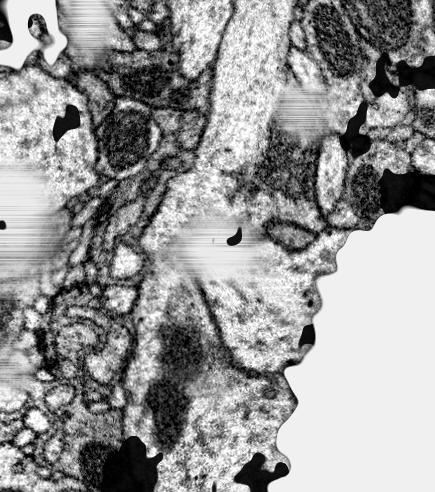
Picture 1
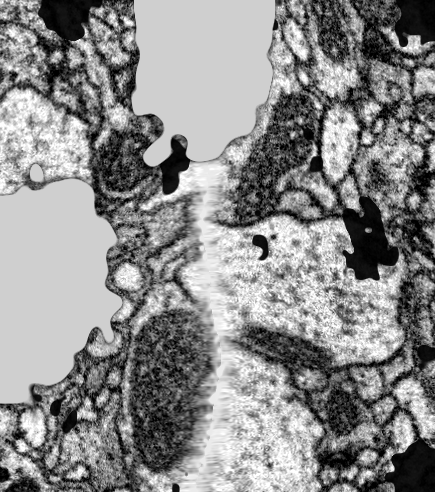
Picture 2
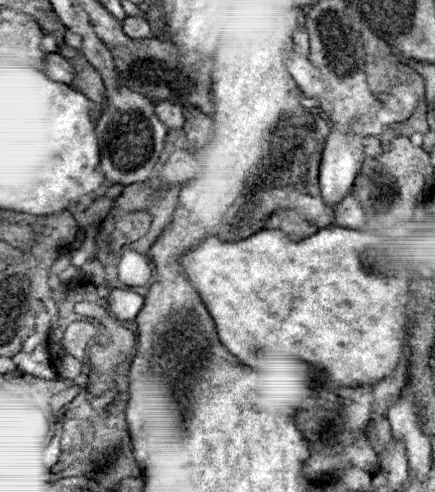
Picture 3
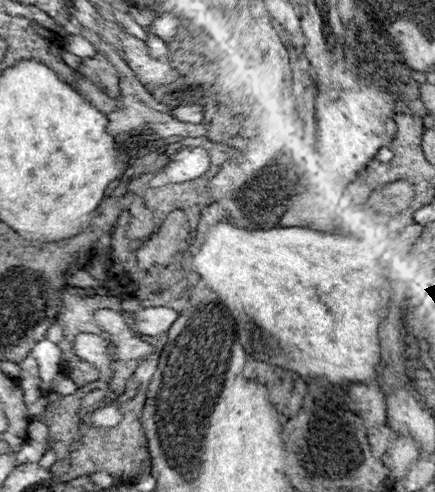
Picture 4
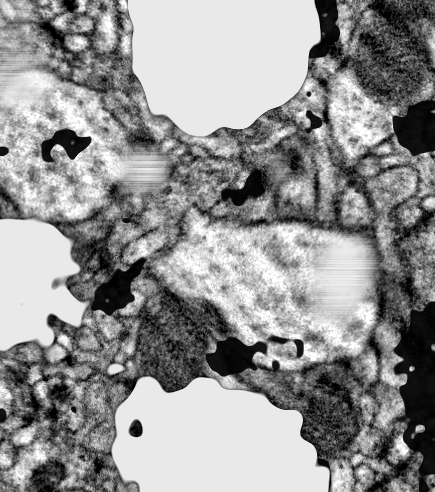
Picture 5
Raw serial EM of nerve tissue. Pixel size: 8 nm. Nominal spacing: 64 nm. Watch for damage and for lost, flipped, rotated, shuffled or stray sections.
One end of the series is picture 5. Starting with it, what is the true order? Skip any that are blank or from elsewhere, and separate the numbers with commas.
5, 4, 2, 3, 1

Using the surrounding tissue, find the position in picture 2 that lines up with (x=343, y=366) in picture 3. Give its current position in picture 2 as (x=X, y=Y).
(x=352, y=353)

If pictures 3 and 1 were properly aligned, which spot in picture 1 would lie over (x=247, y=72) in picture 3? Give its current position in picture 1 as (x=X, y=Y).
(x=247, y=63)

